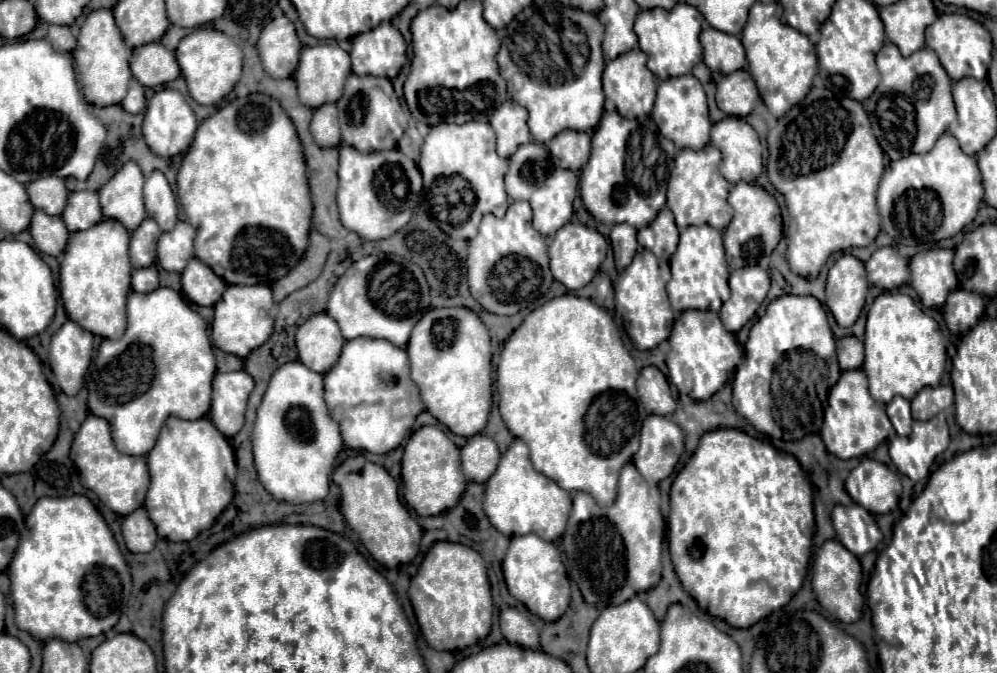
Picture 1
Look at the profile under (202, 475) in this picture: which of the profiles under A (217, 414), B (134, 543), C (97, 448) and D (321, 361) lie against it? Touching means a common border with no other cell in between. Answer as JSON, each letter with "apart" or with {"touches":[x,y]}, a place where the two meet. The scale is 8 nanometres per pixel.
{"A":{"touches":[217,428]},"B":{"touches":[151,520]},"C":{"touches":[149,479]},"D":"apart"}

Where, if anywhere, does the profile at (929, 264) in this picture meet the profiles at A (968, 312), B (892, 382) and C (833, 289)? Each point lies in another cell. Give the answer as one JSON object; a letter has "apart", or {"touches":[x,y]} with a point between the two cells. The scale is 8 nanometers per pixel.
{"A":{"touches":[947,296]},"B":{"touches":[919,304]},"C":"apart"}

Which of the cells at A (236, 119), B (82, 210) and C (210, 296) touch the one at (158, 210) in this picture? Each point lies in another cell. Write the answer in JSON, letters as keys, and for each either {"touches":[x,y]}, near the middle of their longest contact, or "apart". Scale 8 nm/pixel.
{"A":{"touches":[177,200]},"B":"apart","C":"apart"}

